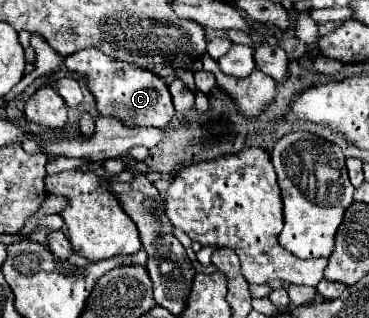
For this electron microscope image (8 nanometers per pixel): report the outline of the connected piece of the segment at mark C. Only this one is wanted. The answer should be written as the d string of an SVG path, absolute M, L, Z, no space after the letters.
M86 48L66 56L64 66L70 72L76 72L84 78L88 90L94 96L98 116L116 118L124 126L136 124L136 126L156 126L156 128L164 128L174 116L174 106L170 104L172 98L166 82L154 72L150 72L148 68L112 60L96 48Z

